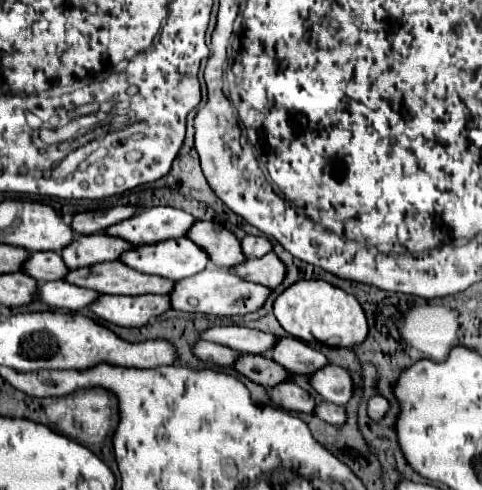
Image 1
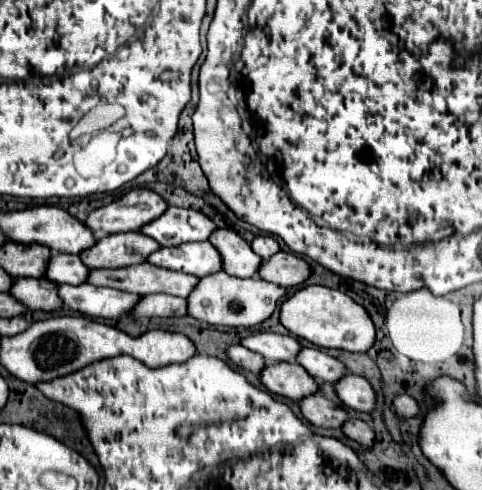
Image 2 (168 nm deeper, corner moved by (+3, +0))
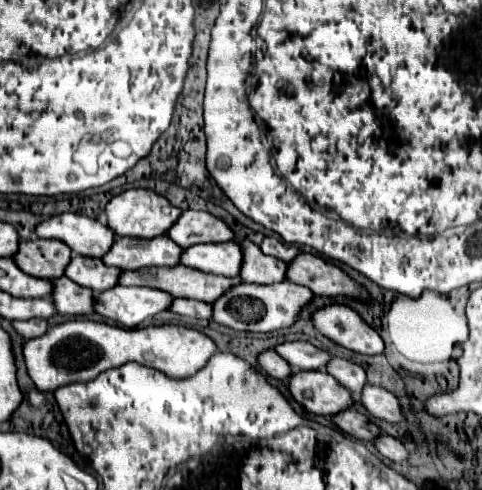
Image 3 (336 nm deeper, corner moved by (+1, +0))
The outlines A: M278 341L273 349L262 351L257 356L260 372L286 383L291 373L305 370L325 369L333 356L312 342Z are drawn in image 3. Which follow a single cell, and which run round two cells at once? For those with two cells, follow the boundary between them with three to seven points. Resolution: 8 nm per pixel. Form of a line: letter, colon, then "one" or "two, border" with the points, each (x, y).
A: two, border (272, 349), (289, 365), (291, 372)

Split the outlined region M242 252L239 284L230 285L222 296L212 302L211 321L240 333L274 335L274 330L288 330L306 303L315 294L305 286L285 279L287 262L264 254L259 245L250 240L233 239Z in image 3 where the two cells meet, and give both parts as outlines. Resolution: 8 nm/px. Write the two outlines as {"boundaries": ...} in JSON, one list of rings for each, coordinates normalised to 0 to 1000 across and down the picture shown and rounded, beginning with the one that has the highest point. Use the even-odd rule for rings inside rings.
{"boundaries":[[[[483,488],[502,514],[502,541],[496,555],[500,576],[527,580],[571,580],[591,571],[595,535],[548,518],[537,500],[519,490]]],[[[496,576],[477,582],[461,604],[440,616],[438,655],[498,680],[568,684],[568,673],[598,673],[635,618],[654,600],[633,584],[610,576],[571,576],[571,580],[527,580]]]]}

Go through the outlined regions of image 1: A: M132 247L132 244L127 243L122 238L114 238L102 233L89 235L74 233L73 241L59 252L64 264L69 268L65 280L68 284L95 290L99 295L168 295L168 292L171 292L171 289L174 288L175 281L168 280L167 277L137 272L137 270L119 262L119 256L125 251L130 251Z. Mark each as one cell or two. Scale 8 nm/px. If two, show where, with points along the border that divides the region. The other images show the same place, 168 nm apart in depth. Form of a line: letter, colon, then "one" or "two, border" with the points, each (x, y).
A: two, border (117, 259), (93, 263), (69, 269)

